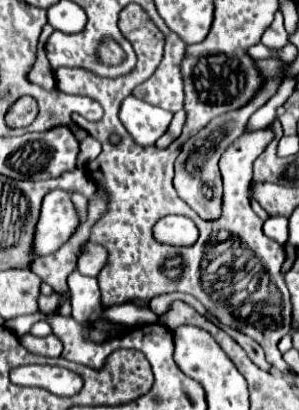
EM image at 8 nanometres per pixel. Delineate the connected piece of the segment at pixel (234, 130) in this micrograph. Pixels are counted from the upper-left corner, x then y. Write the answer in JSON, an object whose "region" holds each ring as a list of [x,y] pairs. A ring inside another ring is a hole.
{"region":[[[269,80],[261,88],[261,94],[257,94],[255,102],[243,106],[241,110],[235,110],[235,112],[221,114],[221,116],[213,118],[203,130],[199,130],[195,136],[191,136],[183,144],[183,148],[181,148],[181,152],[179,152],[177,160],[175,160],[173,186],[177,190],[177,196],[189,208],[193,208],[203,220],[213,220],[213,218],[219,218],[219,214],[221,214],[221,194],[223,194],[223,190],[221,190],[221,174],[219,174],[219,166],[217,166],[219,158],[223,156],[223,152],[227,150],[227,146],[243,134],[243,128],[245,128],[249,116],[257,108],[261,108],[271,96],[275,96],[277,88],[279,88],[279,80]]]}

